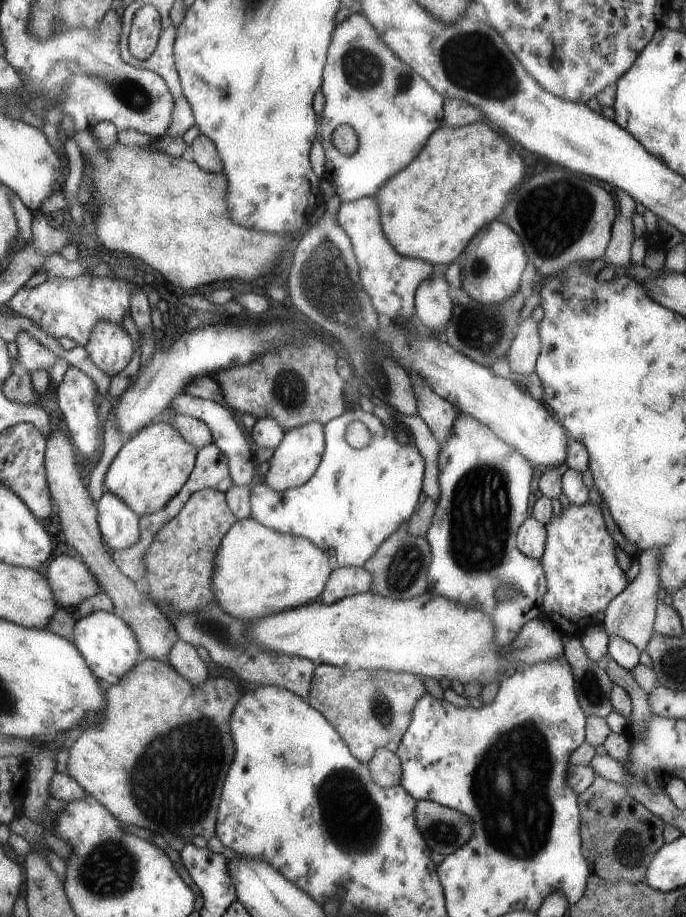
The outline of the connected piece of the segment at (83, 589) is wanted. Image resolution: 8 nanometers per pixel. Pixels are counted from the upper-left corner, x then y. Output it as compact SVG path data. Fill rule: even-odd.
M79 555L76 558L71 558L71 556L53 557L49 563L46 577L59 607L78 607L79 604L83 603L83 600L95 596L95 594L100 594L103 591L101 584L95 578L95 574L91 572L91 568L83 562Z

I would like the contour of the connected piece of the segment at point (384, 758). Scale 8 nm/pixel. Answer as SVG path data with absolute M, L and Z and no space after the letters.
M379 748L374 760L368 764L373 780L379 786L395 787L401 785L403 764L400 757L387 748Z

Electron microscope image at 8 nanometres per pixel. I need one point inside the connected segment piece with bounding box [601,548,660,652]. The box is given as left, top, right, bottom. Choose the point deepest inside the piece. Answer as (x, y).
(630, 616)

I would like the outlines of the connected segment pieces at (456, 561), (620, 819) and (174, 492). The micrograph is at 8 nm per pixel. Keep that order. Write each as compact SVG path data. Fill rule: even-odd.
M459 414L453 429L451 438L438 456L440 497L437 513L427 536L432 548L429 589L435 596L445 596L469 606L479 605L495 624L495 644L499 648L508 648L529 620L544 617L543 598L547 592L547 580L543 562L526 556L518 546L519 530L529 518L531 480L535 474L535 466L471 414ZM501 583L517 584L517 594L509 600L499 600L497 588Z
M599 776L578 795L578 802L583 828L583 852L587 852L587 860L591 860L593 874L603 876L603 880L642 880L647 864L651 863L651 858L664 842L661 818L634 800L623 785Z
M151 424L118 452L104 485L106 490L121 496L141 517L157 513L182 492L194 472L199 451L172 424Z

